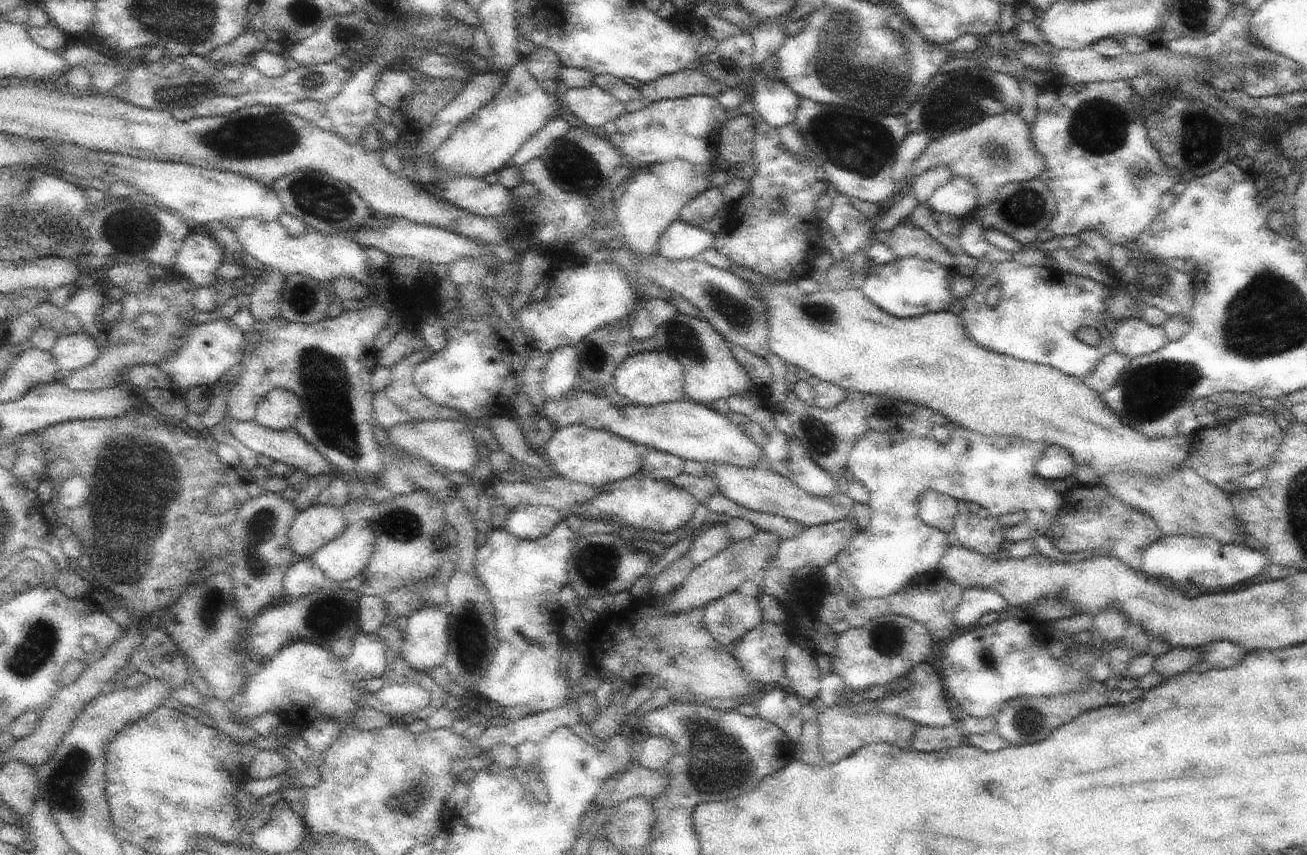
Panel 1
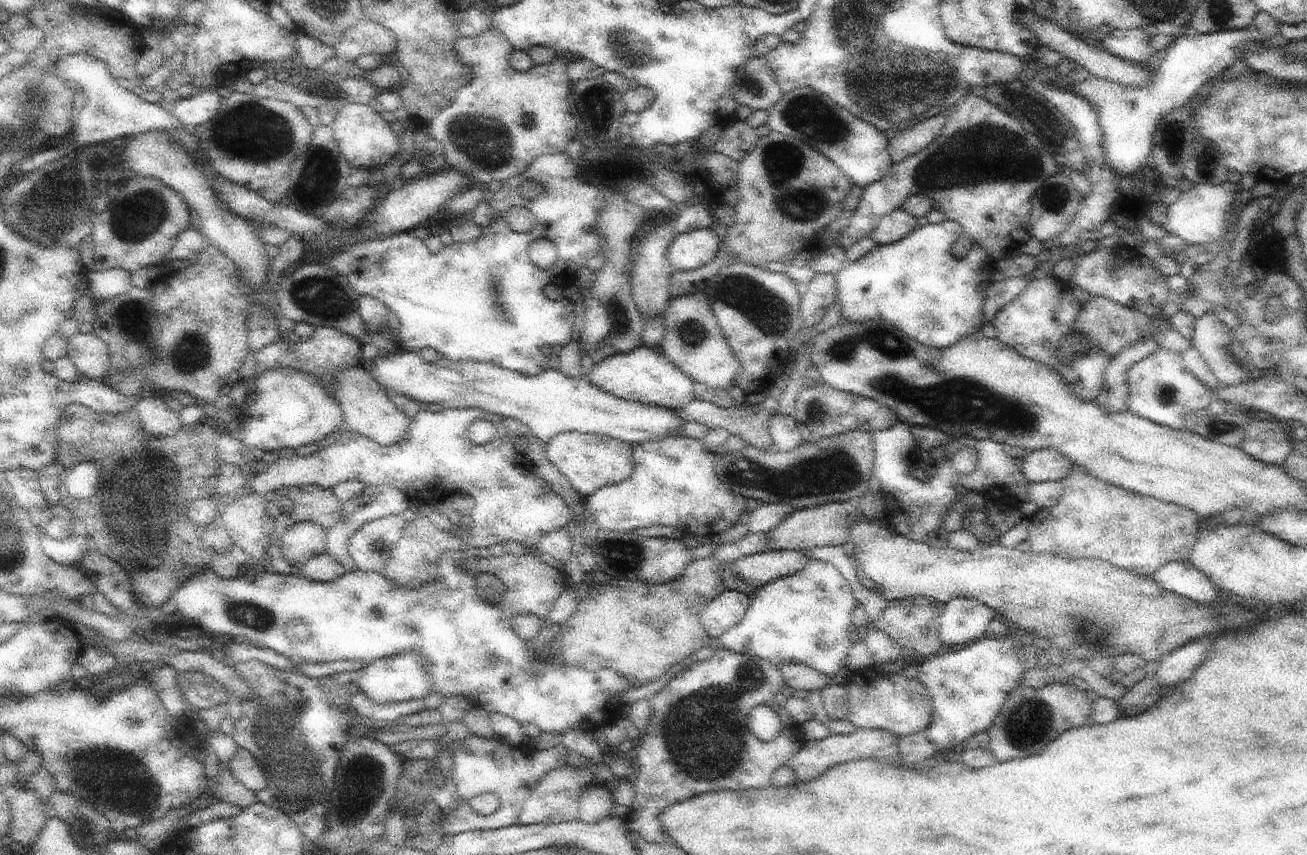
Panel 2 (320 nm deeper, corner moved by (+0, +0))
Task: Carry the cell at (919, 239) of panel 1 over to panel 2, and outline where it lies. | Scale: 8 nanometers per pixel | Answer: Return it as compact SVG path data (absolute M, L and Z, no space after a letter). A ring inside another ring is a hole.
M900 207L880 219L871 238L877 245L889 245L906 238L916 227L915 216Z

